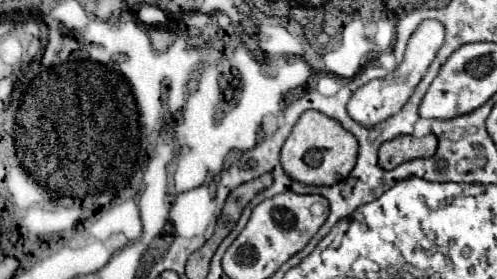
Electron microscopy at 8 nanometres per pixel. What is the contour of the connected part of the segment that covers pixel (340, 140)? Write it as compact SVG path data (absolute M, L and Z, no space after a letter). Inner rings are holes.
M307 110L307 112L303 112L303 116L295 124L291 136L283 144L281 164L293 180L299 180L303 184L313 184L313 186L331 186L331 184L335 184L339 180L345 180L349 176L351 168L355 166L357 152L359 152L359 142L337 120L331 120L329 116L323 116L323 112ZM311 148L319 148L323 152L323 162L317 168L309 166L303 160L305 152L311 150Z

